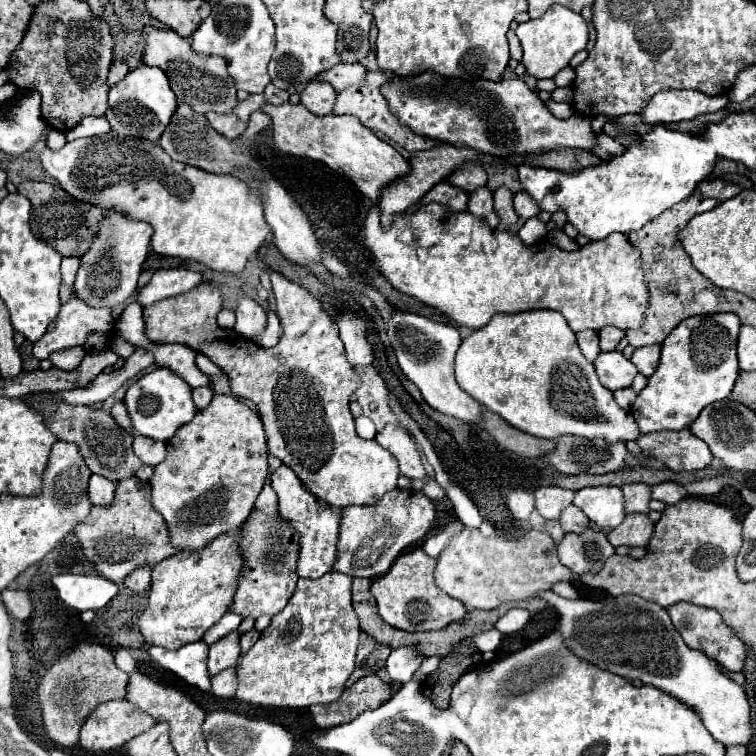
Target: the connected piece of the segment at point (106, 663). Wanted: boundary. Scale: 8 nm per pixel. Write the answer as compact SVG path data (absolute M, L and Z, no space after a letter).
M80 641L76 649L58 659L38 685L38 705L42 709L44 729L50 741L62 749L74 749L78 745L80 727L90 717L90 713L104 701L118 701L126 695L128 675L114 665L110 649Z

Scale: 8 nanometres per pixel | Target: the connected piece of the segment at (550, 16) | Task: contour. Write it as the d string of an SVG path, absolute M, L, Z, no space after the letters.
M562 5L550 7L538 19L520 23L516 29L516 35L520 37L520 43L524 49L522 63L526 65L526 73L536 79L554 77L560 69L564 69L570 63L570 59L578 51L586 49L586 43L588 43L588 27L586 27L584 17L580 13L570 11L568 7L562 7Z

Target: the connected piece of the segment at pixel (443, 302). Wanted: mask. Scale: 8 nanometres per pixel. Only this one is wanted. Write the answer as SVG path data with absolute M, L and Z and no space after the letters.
M428 203L414 213L396 215L386 233L382 231L378 217L378 209L370 207L364 221L364 245L374 255L382 275L394 285L394 289L444 311L456 325L480 329L496 313L518 313L530 309L554 309L562 313L574 333L584 329L600 331L608 325L630 331L638 329L644 321L650 295L642 275L642 259L638 249L634 249L622 233L610 233L606 239L590 241L576 251L564 251L558 247L546 247L542 241L524 245L518 235L490 229L486 219L478 219L476 215L470 215L470 211L448 213L448 207L438 203Z

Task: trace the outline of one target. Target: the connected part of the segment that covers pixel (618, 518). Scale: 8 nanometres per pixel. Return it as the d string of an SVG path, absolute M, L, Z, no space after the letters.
M588 487L576 491L574 505L586 513L594 527L612 531L626 517L620 487Z

